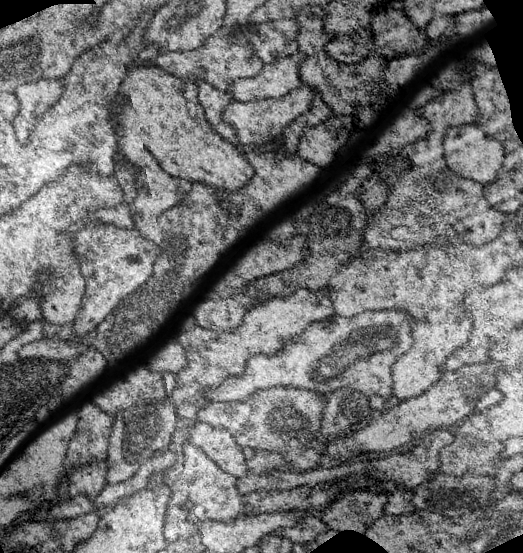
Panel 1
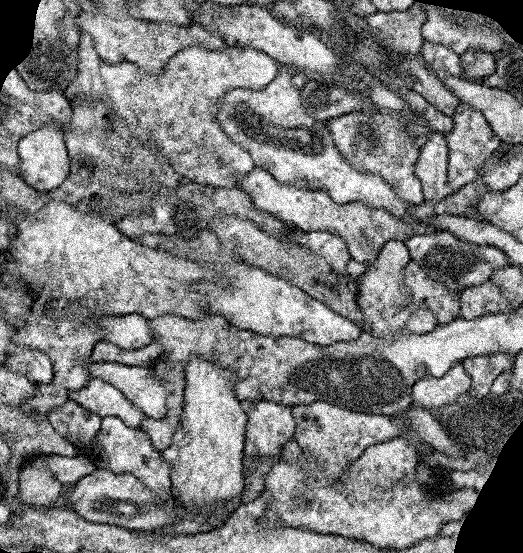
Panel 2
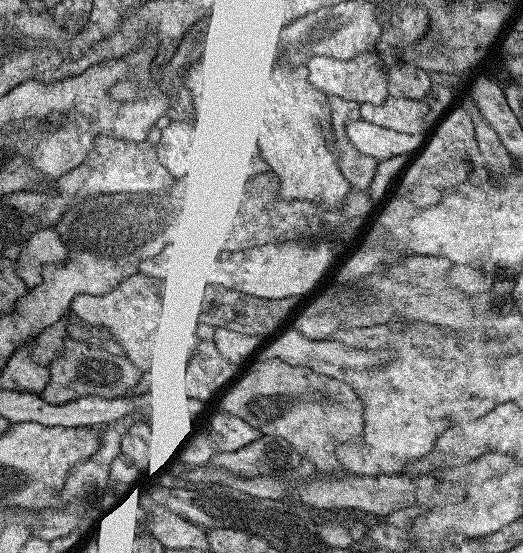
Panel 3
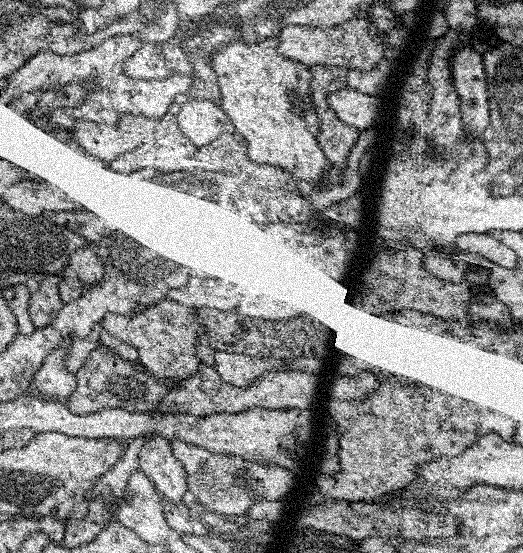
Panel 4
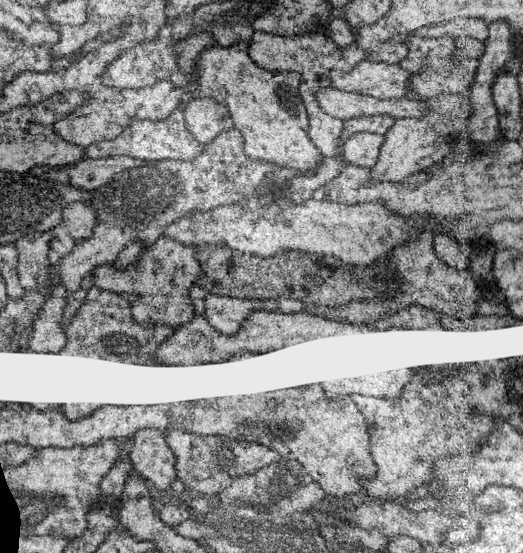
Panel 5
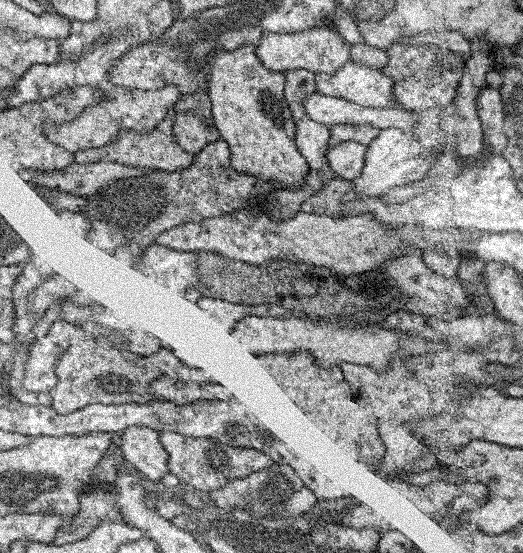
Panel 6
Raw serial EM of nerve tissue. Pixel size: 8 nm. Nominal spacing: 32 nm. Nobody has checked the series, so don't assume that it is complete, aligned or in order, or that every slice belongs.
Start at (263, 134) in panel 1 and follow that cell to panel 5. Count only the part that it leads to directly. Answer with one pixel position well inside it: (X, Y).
(343, 105)

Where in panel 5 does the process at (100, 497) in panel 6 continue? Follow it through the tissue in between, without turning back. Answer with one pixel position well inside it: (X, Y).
(100, 521)

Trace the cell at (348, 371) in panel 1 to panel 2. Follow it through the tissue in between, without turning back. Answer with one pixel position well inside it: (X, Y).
(270, 125)

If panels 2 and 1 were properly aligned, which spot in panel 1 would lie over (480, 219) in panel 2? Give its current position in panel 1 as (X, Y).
(158, 480)

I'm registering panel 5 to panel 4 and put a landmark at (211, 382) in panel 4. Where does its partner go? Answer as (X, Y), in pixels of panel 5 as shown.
(199, 329)

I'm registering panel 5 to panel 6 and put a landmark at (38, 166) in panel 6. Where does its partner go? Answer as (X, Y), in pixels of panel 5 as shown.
(50, 161)

